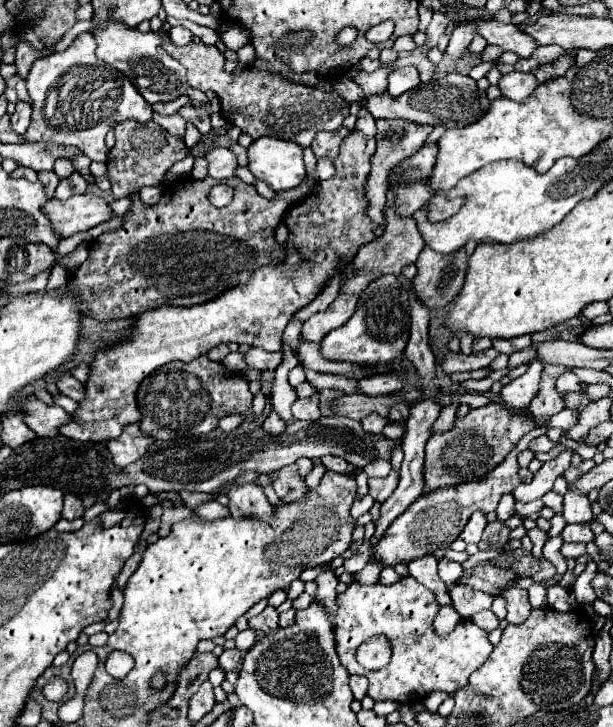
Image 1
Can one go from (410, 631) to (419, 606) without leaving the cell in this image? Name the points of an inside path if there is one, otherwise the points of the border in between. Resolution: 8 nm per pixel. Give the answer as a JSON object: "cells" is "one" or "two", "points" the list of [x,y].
{"cells":"one","points":[[418,619]]}

